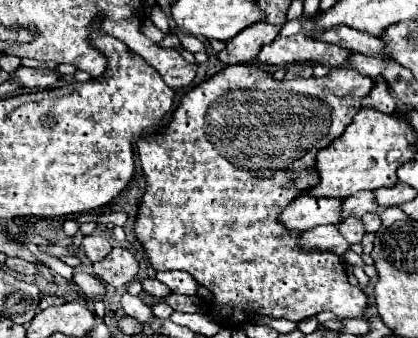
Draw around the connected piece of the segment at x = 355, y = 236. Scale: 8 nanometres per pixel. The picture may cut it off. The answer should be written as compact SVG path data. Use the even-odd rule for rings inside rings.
M349 217L347 221L343 221L339 227L339 233L343 233L343 237L347 239L347 243L359 243L363 239L363 223L361 219L355 219L355 217Z

